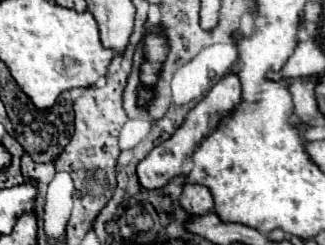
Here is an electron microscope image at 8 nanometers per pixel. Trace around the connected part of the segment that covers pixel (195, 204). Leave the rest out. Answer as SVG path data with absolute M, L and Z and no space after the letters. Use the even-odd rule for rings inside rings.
M198 183L184 185L182 195L180 195L180 205L190 217L200 217L214 209L214 201L212 201L208 187L198 185Z

